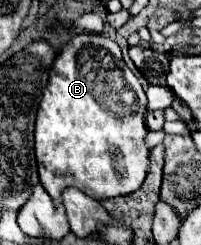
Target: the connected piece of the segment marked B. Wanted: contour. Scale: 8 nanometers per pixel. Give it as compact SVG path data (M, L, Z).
M80 34L80 36L72 36L72 40L60 50L60 54L54 60L54 66L50 70L50 80L48 86L44 90L40 108L38 108L38 116L36 116L36 160L38 160L38 174L40 174L40 182L44 184L44 190L52 196L54 204L62 202L62 190L64 188L80 188L84 194L96 198L96 200L106 200L106 198L114 198L114 196L126 196L136 192L142 182L146 180L146 174L150 170L150 148L146 146L146 134L148 134L148 126L146 126L146 94L142 90L142 84L138 82L138 78L130 72L130 68L126 68L122 54L120 54L120 46L104 36L96 36L96 34Z

